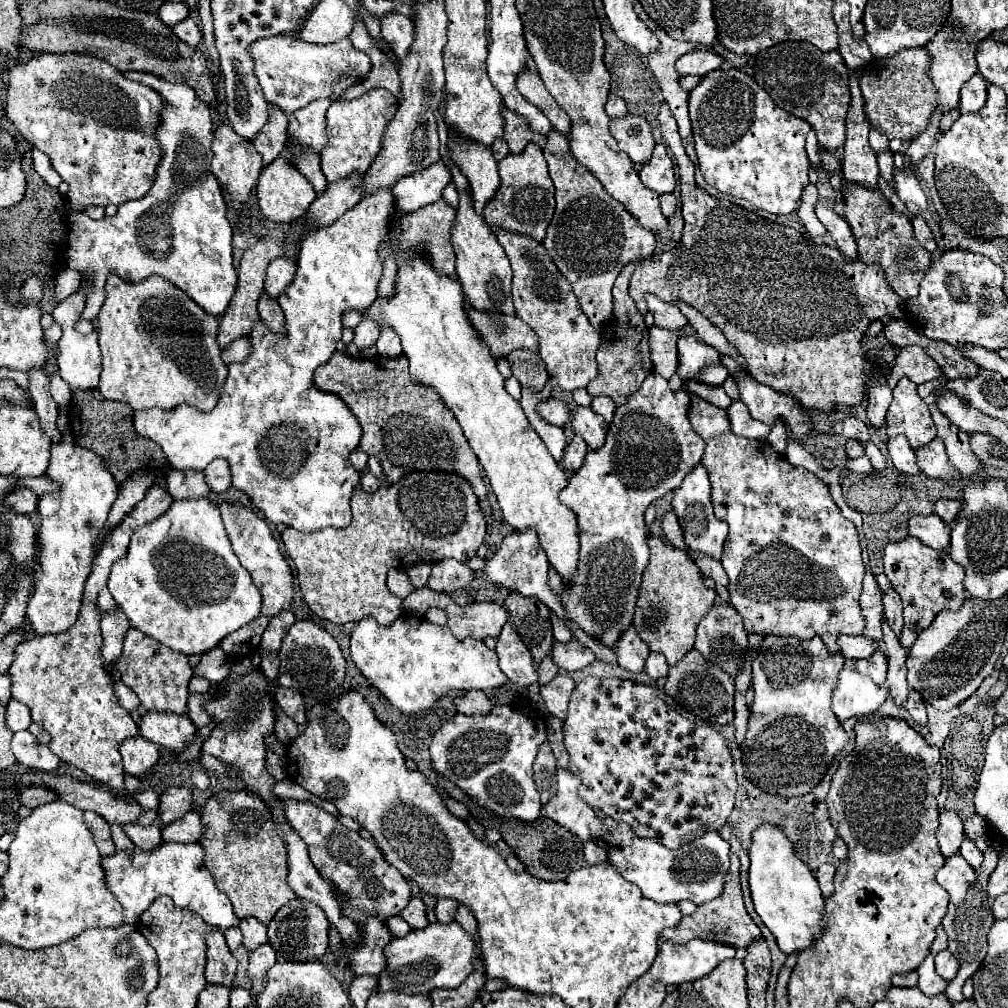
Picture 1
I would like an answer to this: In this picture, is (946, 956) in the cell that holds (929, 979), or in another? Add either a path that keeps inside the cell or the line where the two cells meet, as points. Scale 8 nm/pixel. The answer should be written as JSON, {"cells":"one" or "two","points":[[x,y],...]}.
{"cells":"two","points":[[935,956],[936,971],[949,982]]}

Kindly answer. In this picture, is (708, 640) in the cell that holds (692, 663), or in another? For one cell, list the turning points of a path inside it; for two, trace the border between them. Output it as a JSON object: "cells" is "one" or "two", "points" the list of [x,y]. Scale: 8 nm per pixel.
{"cells":"two","points":[[694,648],[701,653],[701,656],[706,661],[722,669],[722,671],[728,673],[735,680]]}

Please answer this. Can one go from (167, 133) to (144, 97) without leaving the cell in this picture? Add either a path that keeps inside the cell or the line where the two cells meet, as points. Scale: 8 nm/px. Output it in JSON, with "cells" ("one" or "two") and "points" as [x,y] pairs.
{"cells":"two","points":[[156,171],[163,155],[162,146],[157,138],[157,130],[161,125],[161,116],[166,102],[159,91],[143,83],[126,79],[123,74]]}

